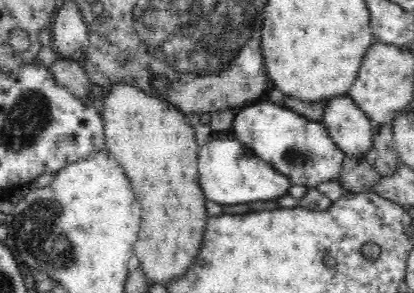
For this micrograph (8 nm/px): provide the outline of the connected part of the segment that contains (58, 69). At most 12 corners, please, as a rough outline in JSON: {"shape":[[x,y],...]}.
{"shape":[[59,57],[54,79],[80,99],[93,83],[79,61]]}

